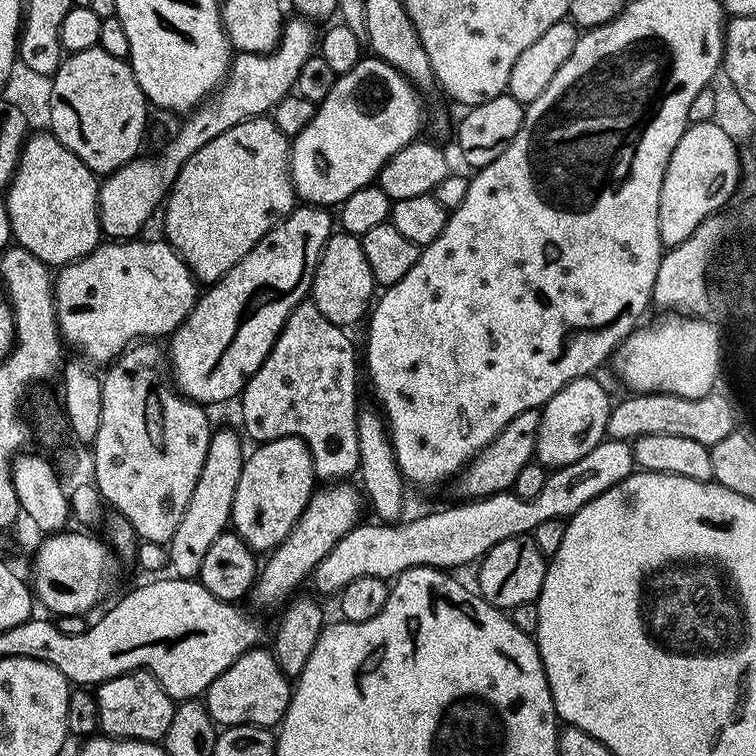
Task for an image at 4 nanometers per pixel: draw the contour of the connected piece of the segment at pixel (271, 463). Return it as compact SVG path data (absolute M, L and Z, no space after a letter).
M297 436L268 440L260 445L253 453L245 457L242 475L238 486L235 488L235 498L232 503L231 527L235 535L240 537L248 548L254 552L265 550L270 552L284 541L290 530L301 516L302 510L309 502L309 498L315 491L316 475L313 470L312 456L309 448Z

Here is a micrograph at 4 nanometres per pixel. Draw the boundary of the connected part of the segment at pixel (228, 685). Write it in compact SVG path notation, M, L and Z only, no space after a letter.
M255 646L247 652L241 652L239 658L210 685L206 693L206 707L216 726L276 726L284 719L289 699L290 680L280 668L275 655L267 647L264 649L262 646Z

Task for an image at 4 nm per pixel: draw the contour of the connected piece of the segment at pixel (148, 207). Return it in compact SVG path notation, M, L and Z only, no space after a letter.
M303 18L293 19L289 19L284 24L280 43L275 51L267 53L237 51L233 55L228 75L224 83L220 85L218 94L205 100L203 104L193 108L191 112L183 117L184 125L177 130L176 137L165 146L164 153L157 160L134 159L126 166L107 173L99 181L98 208L100 209L100 230L105 237L111 238L116 242L127 242L139 237L141 235L140 231L147 226L148 219L155 212L157 215L158 209L161 207L162 201L167 197L172 183L176 181L176 175L179 174L182 166L195 152L202 150L202 146L206 146L206 142L218 138L218 134L230 130L230 126L238 126L238 122L246 122L256 116L268 116L272 109L278 106L278 102L282 102L282 98L290 95L296 87L298 72L302 70L302 66L306 66L306 62L318 48L318 32L316 34L315 30L312 29L314 27L313 21Z

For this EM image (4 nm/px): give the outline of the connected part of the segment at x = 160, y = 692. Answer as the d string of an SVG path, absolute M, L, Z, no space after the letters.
M126 672L99 685L94 692L98 728L103 735L126 740L159 741L170 730L176 704L151 672Z

